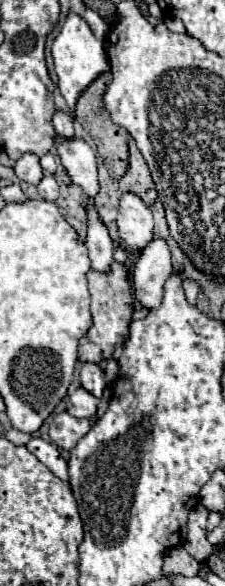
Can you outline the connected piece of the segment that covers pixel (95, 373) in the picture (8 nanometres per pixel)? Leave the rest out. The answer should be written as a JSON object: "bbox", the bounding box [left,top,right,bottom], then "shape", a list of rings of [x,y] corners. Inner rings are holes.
{"bbox":[79,364,105,398],"shape":[[[83,364],[79,380],[87,392],[91,392],[95,398],[101,398],[105,390],[105,372],[99,368],[99,364]]]}

